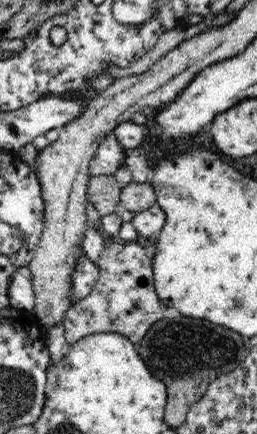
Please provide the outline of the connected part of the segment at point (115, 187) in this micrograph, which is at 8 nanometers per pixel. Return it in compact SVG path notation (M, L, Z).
M91 176L87 198L100 216L113 214L120 204L121 185L115 176Z

